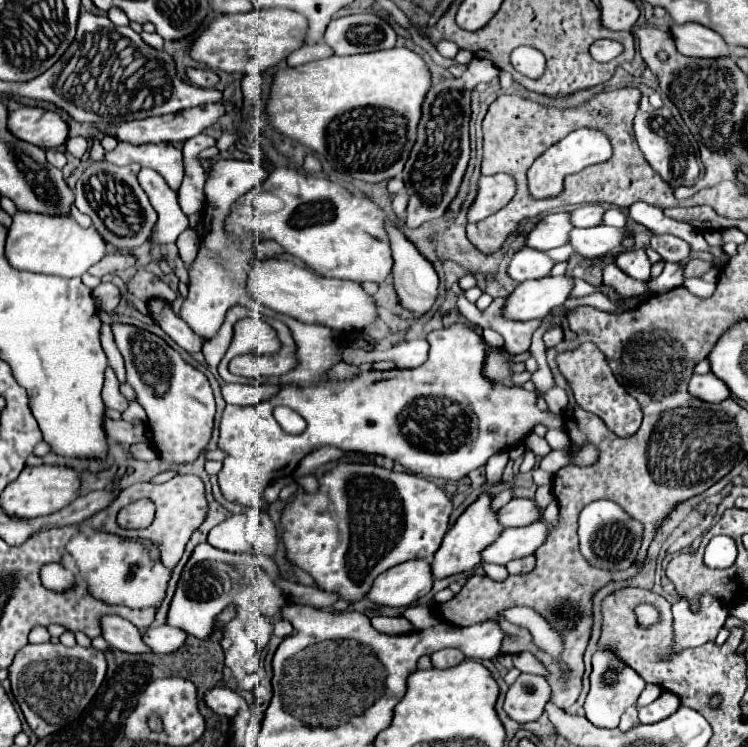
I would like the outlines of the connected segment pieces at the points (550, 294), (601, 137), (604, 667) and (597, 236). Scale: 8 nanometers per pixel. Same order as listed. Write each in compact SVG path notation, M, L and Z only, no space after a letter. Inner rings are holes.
M540 277L534 281L524 281L514 293L506 297L506 317L514 321L542 319L552 309L562 305L574 289L574 277Z
M576 129L572 131L568 137L564 137L562 141L558 141L556 145L552 145L550 149L546 149L530 167L528 171L528 185L530 185L530 193L532 197L538 199L546 199L555 197L563 190L564 177L570 173L578 173L594 163L604 163L606 159L610 159L612 155L612 145L610 139L604 131L600 129Z
M598 649L592 657L592 667L594 669L590 675L590 693L584 703L586 719L596 727L614 729L618 727L622 713L628 707L636 707L636 701L644 691L646 681L632 667L628 667L612 649Z
M598 225L590 229L572 229L570 233L570 243L574 245L576 253L586 255L586 257L604 257L612 249L616 249L622 239L632 237L630 227L608 227L608 225Z

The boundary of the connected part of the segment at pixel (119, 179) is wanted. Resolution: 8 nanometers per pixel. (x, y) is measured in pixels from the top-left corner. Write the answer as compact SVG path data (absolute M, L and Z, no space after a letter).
M108 161L90 163L88 169L80 175L74 189L78 209L82 213L88 213L98 233L102 233L102 237L120 251L134 251L136 247L140 247L148 239L150 229L158 219L154 207L148 201L148 195L136 181L136 175L134 175L136 171L138 171L138 165L116 167L116 165L110 165Z

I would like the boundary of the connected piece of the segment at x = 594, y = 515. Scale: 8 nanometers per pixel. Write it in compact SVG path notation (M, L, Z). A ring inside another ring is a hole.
M594 501L586 505L580 513L580 553L582 557L598 569L622 571L634 565L638 549L642 545L644 525L632 519L618 503L614 501Z

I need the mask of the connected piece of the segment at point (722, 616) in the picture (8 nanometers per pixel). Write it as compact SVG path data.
M710 595L700 597L700 611L692 613L686 599L678 599L672 605L674 613L674 647L698 647L714 641L724 621L728 619L728 607L714 601Z

